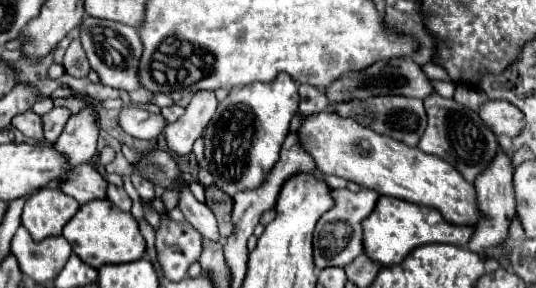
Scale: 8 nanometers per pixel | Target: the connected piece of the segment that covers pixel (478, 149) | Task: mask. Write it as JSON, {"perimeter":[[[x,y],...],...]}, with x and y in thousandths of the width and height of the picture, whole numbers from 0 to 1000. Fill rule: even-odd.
{"perimeter":[[[806,323],[791,344],[791,372],[799,392],[799,441],[780,510],[791,531],[817,538],[828,559],[843,566],[843,580],[854,587],[873,635],[884,635],[884,622],[918,566],[918,552],[933,517],[925,469],[903,434],[903,420],[888,385],[851,358],[847,344],[828,344],[817,323]]]}

